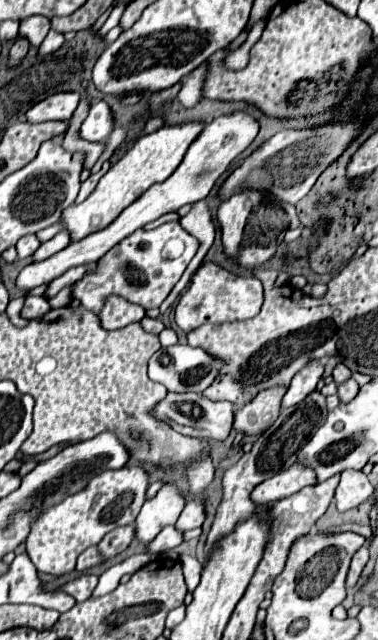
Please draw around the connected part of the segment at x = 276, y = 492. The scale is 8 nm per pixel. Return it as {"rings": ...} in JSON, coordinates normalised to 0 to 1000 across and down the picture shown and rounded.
{"rings":[[[780,723],[765,733],[733,739],[728,745],[685,755],[664,767],[664,783],[675,789],[712,789],[712,786],[754,780],[754,777],[765,777],[765,773],[786,770],[791,764],[828,758],[828,755],[833,755],[828,733],[812,733],[791,723]]]}

